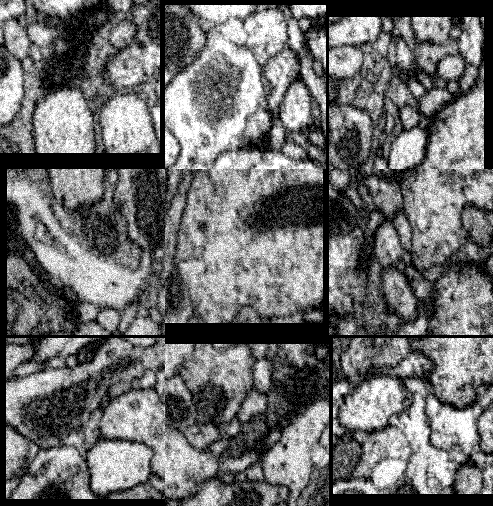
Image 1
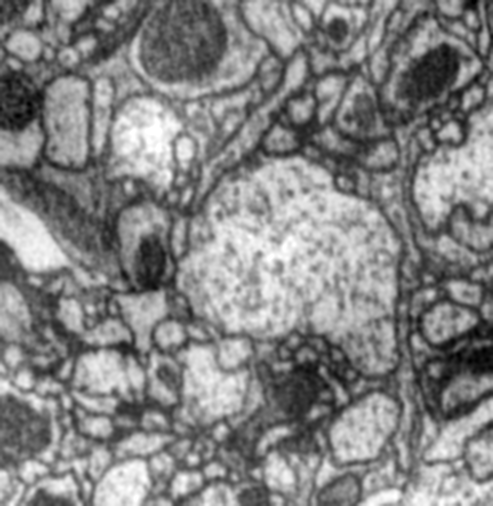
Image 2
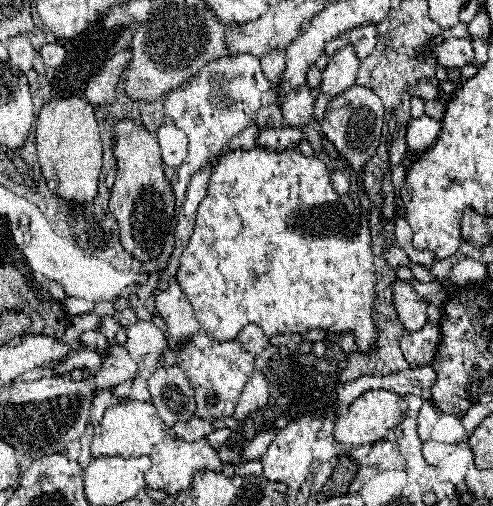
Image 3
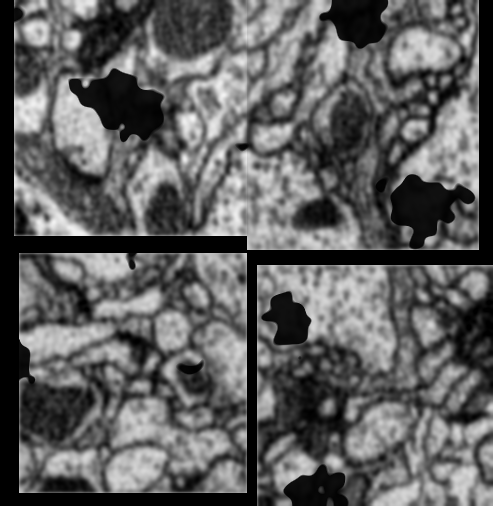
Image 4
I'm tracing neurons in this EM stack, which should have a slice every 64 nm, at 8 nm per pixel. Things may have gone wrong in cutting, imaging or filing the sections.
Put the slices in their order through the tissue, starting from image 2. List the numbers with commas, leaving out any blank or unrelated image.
2, 4, 3, 1

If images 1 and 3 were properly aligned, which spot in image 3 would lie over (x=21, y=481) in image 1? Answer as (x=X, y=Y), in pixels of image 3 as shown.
(x=15, y=488)

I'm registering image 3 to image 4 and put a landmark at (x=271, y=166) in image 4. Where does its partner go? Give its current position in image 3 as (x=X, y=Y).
(x=285, y=170)

